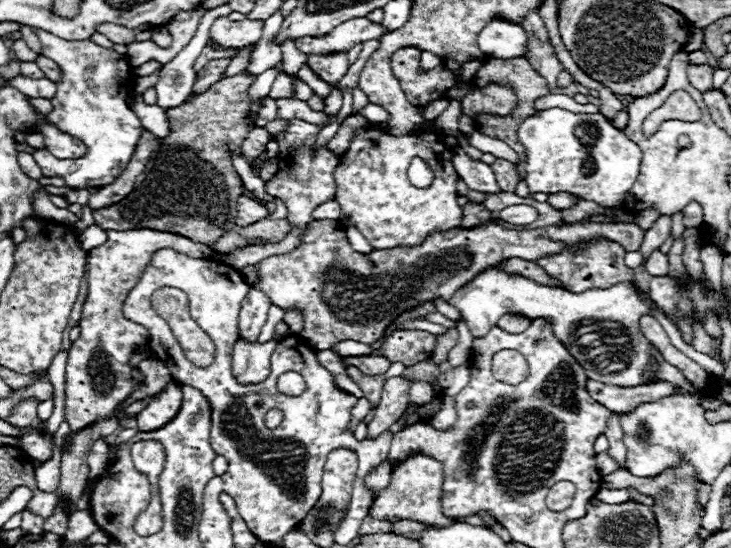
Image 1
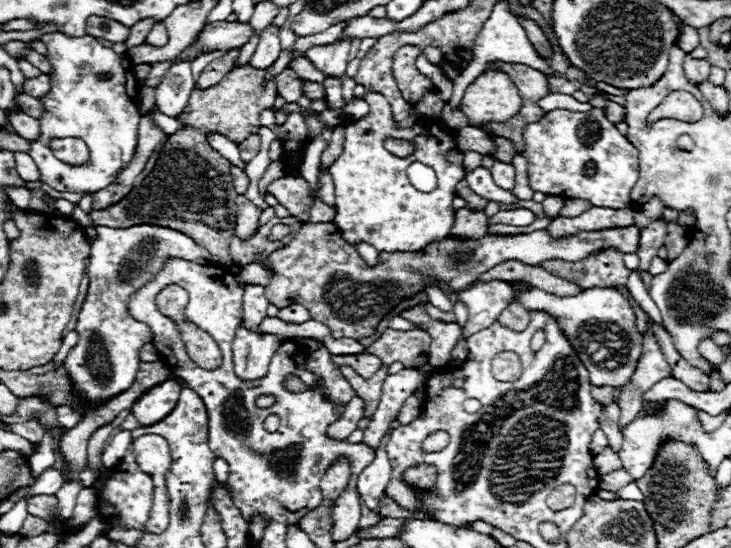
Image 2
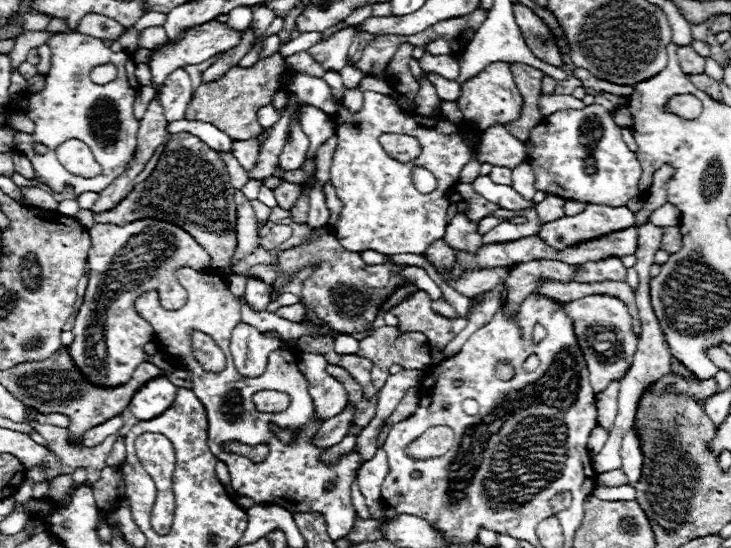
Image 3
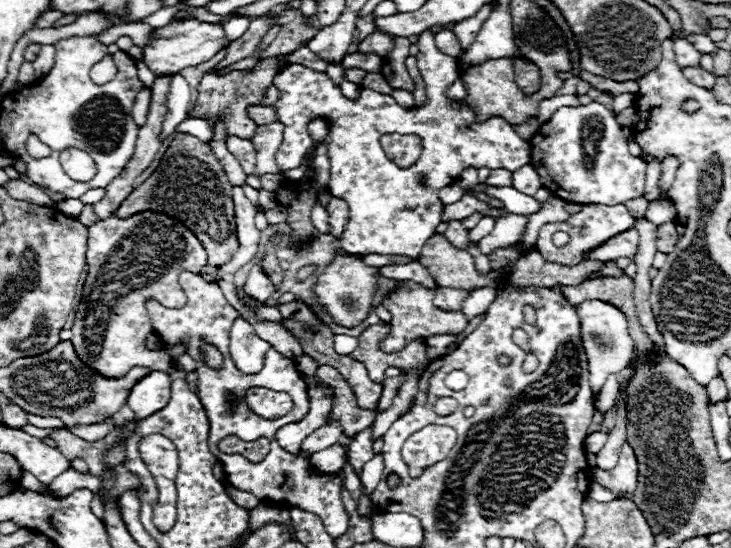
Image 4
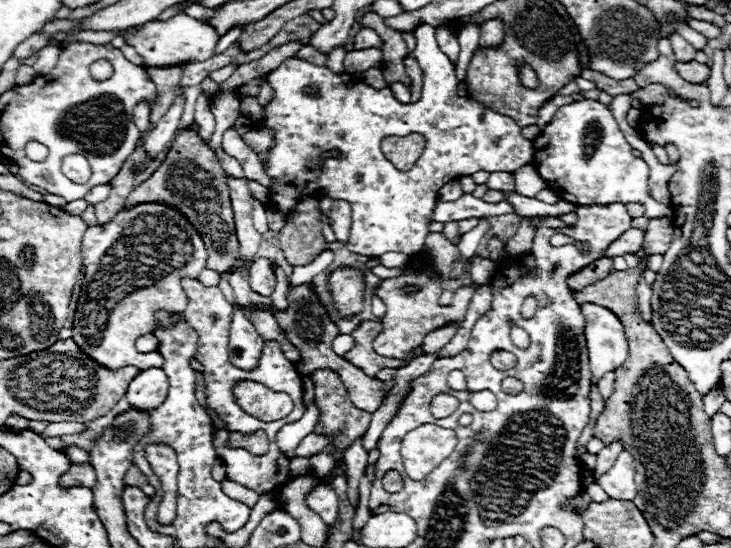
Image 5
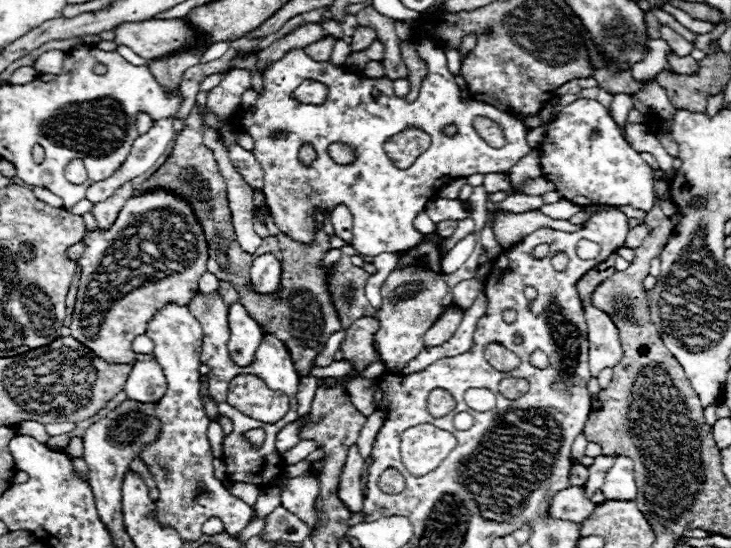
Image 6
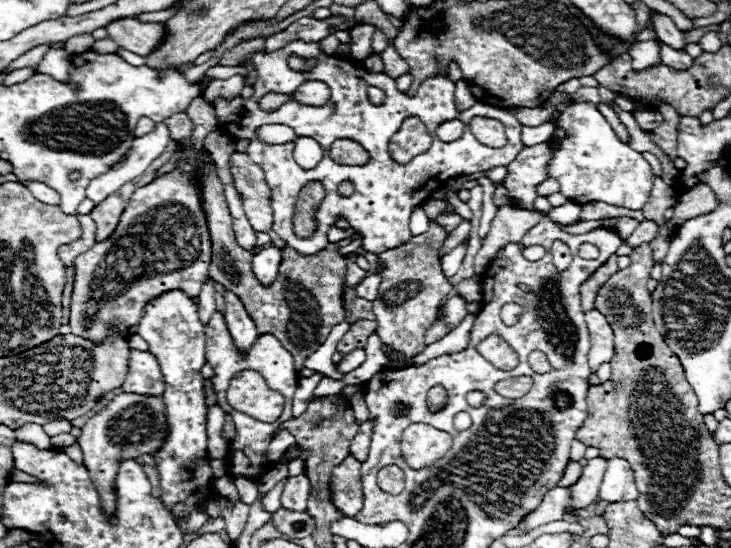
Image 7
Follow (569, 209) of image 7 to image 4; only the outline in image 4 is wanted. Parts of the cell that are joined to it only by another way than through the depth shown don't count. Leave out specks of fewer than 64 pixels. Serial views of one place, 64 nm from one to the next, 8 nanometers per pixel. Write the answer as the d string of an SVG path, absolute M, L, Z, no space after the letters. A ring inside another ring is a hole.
M488 186L484 188L484 194L490 198L498 198L504 202L504 208L512 214L534 214L540 208L540 202L532 196L526 196L512 186Z

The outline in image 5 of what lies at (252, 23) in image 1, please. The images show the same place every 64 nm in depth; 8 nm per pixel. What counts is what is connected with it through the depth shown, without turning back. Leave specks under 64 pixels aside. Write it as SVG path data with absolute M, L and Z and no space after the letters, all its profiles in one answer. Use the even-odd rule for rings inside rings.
M178 14L166 22L148 22L140 26L134 34L124 36L130 46L146 60L146 68L164 68L164 66L178 66L178 64L196 64L212 58L214 48L220 40L216 28L198 22L186 14Z

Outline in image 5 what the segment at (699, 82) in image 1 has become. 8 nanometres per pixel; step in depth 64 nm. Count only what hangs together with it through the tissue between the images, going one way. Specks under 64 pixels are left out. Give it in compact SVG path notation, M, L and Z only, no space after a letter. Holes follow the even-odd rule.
M670 34L668 36L670 42L672 42L672 48L674 48L674 56L678 62L690 62L696 58L696 50L680 36L680 34Z

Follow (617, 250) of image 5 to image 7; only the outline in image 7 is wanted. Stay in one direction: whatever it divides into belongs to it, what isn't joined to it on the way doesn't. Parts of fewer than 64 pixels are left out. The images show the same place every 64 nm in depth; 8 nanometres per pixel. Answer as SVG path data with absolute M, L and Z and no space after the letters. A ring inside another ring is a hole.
M644 220L644 222L640 222L640 226L628 236L626 244L632 246L632 248L636 248L636 246L640 246L640 244L644 244L644 242L650 242L650 240L656 236L656 232L658 232L658 226L656 226L654 222L650 222L650 220Z

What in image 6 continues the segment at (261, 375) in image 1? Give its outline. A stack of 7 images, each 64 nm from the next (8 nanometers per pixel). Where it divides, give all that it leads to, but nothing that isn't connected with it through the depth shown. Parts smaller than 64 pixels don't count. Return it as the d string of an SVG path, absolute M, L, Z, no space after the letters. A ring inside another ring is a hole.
M232 304L228 310L228 324L230 324L230 342L228 352L230 358L238 366L248 366L254 360L254 354L262 342L262 332L256 320L248 316L242 304Z

